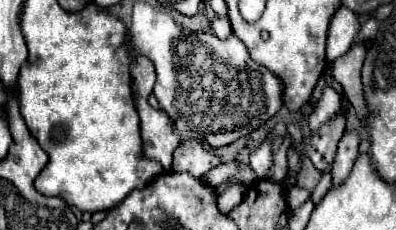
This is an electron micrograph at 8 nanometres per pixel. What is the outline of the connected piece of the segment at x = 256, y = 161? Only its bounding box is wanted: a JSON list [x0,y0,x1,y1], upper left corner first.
[251,140,271,180]

